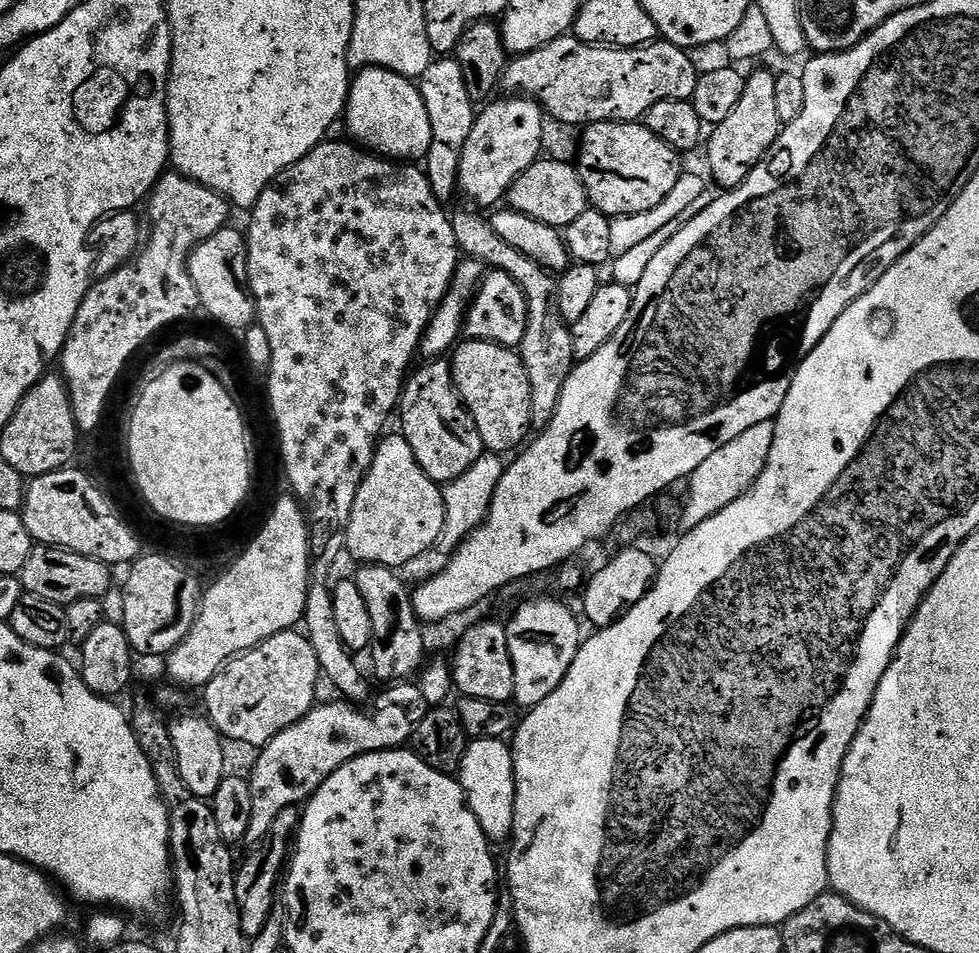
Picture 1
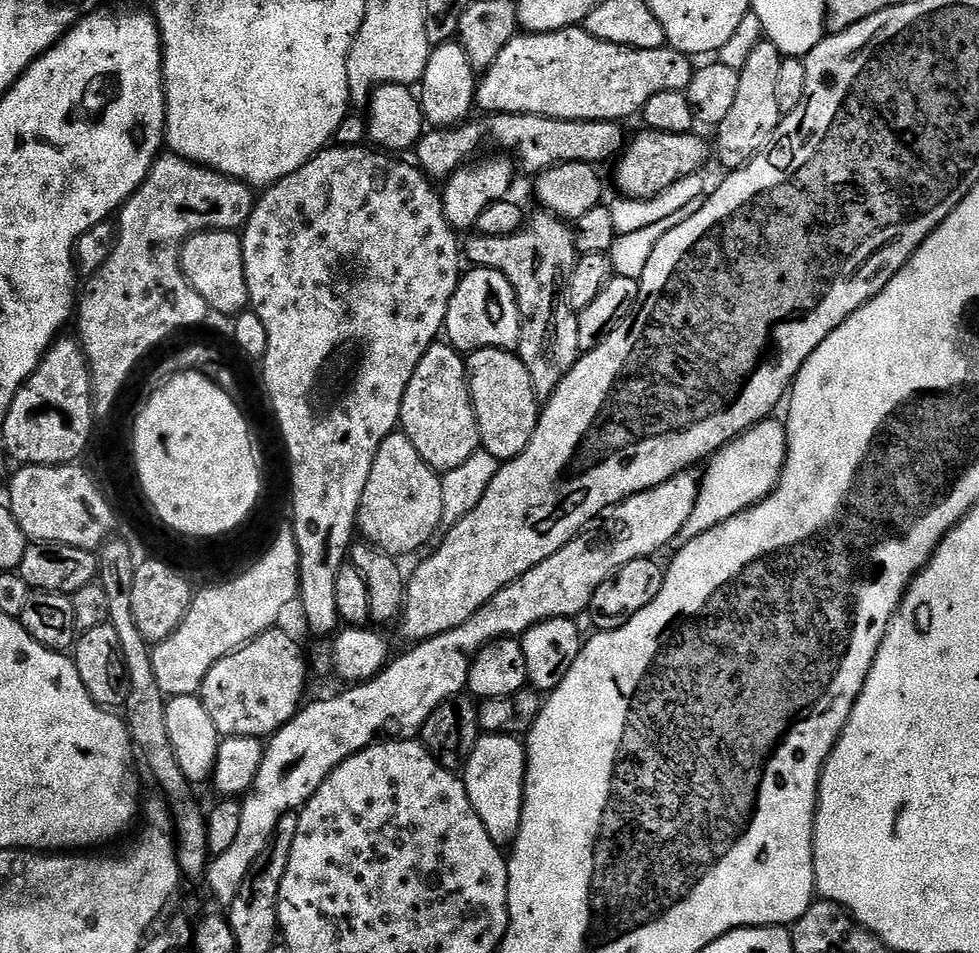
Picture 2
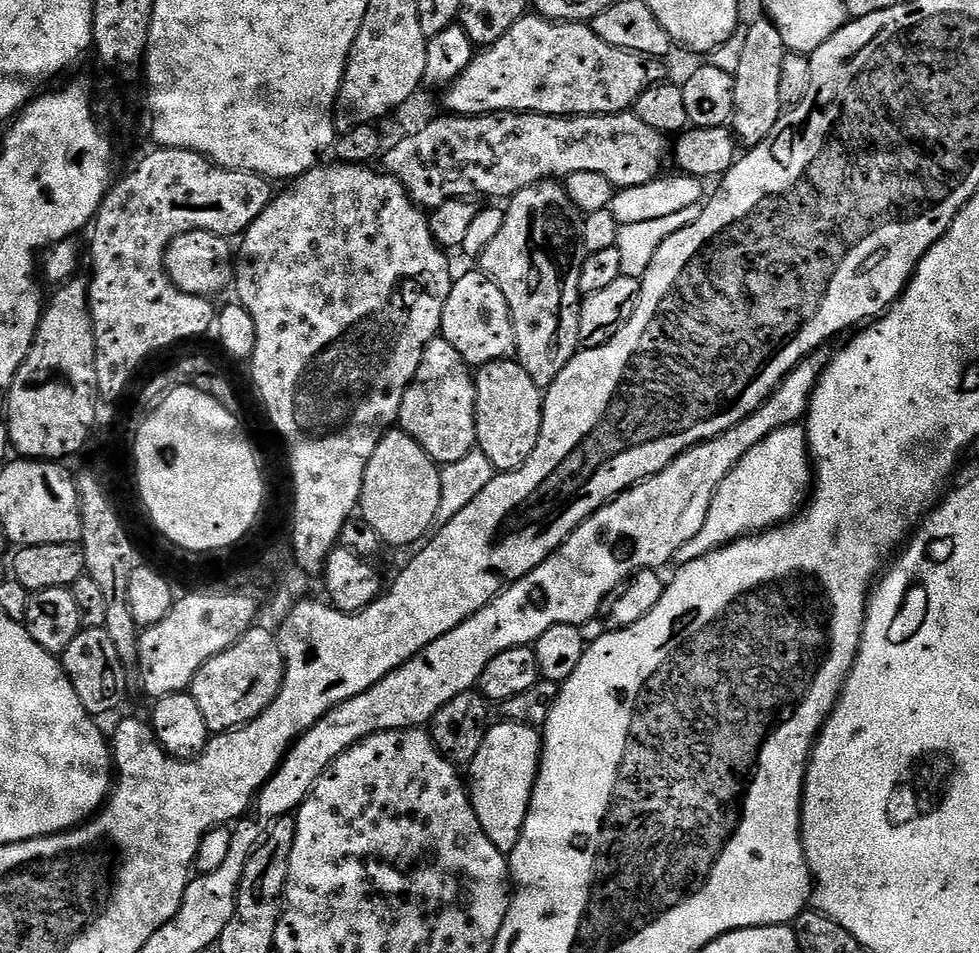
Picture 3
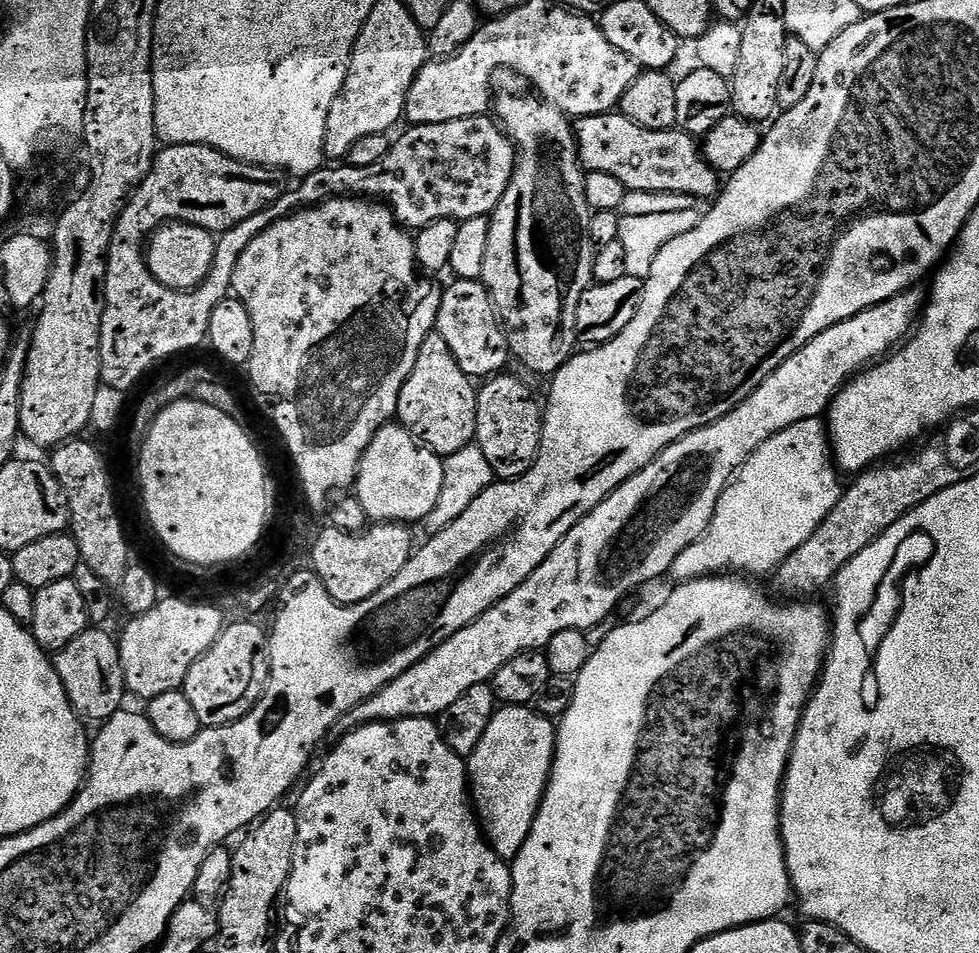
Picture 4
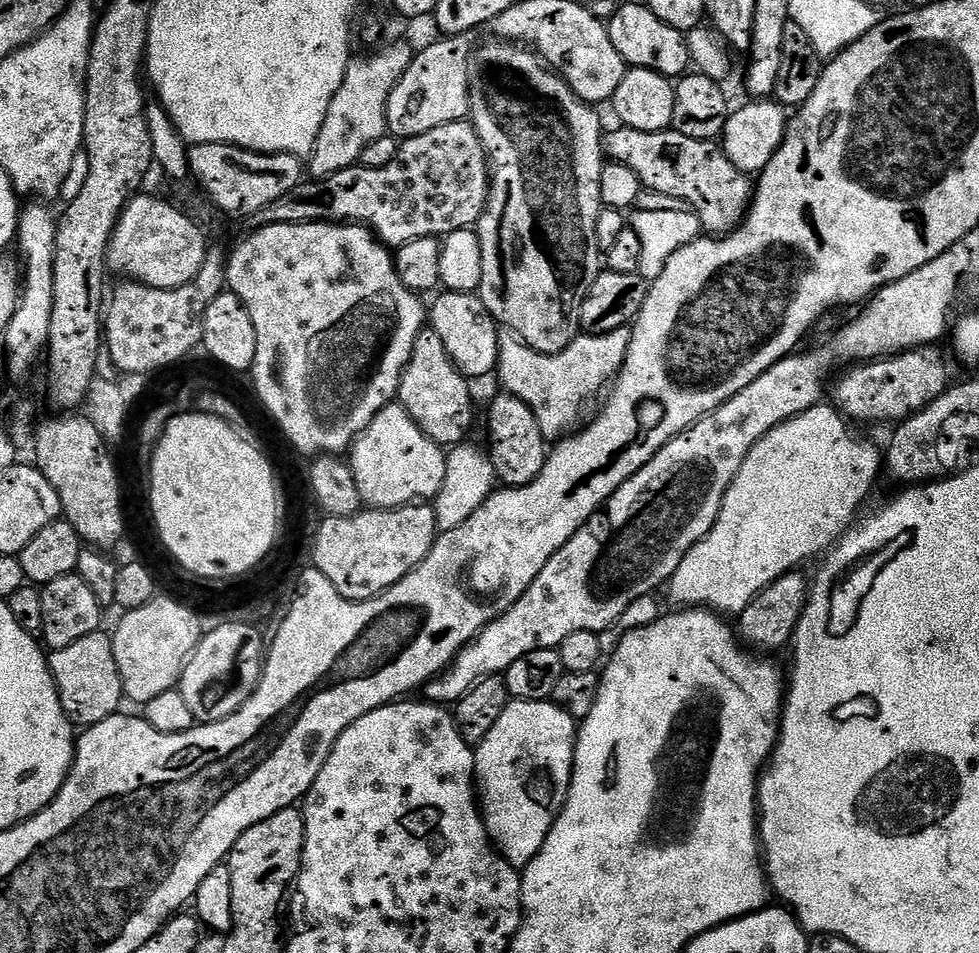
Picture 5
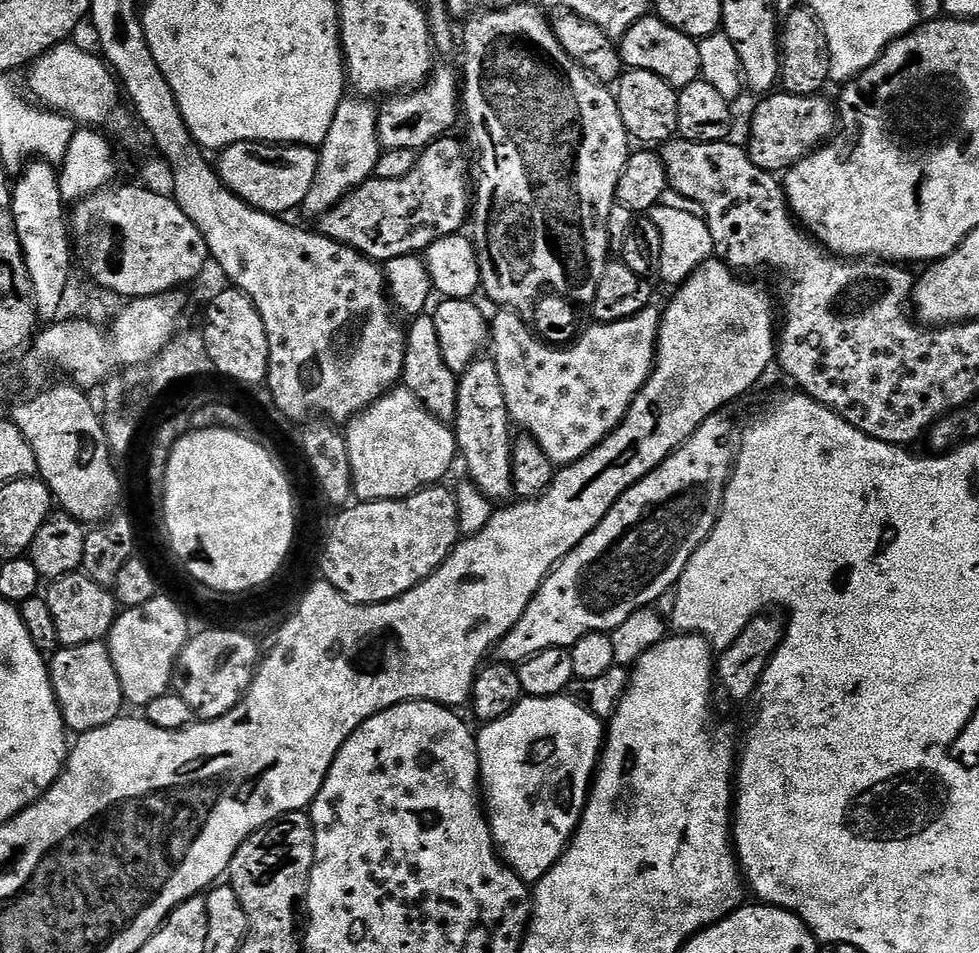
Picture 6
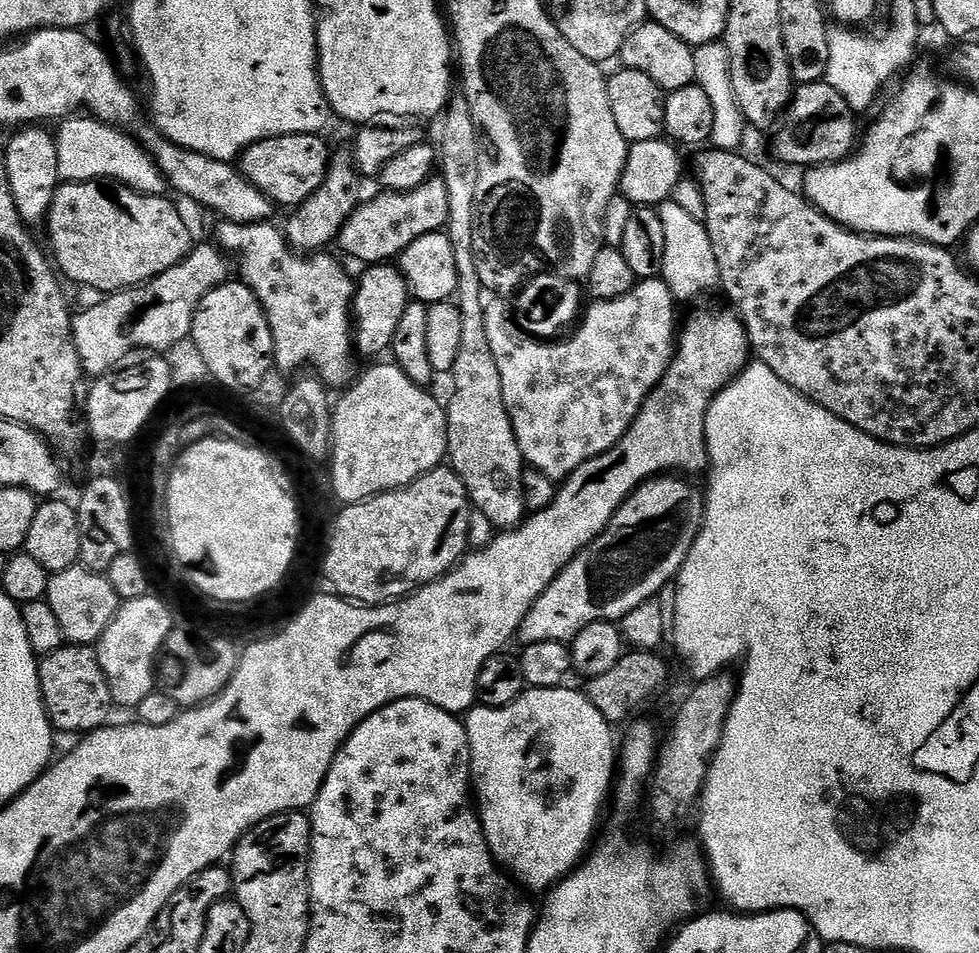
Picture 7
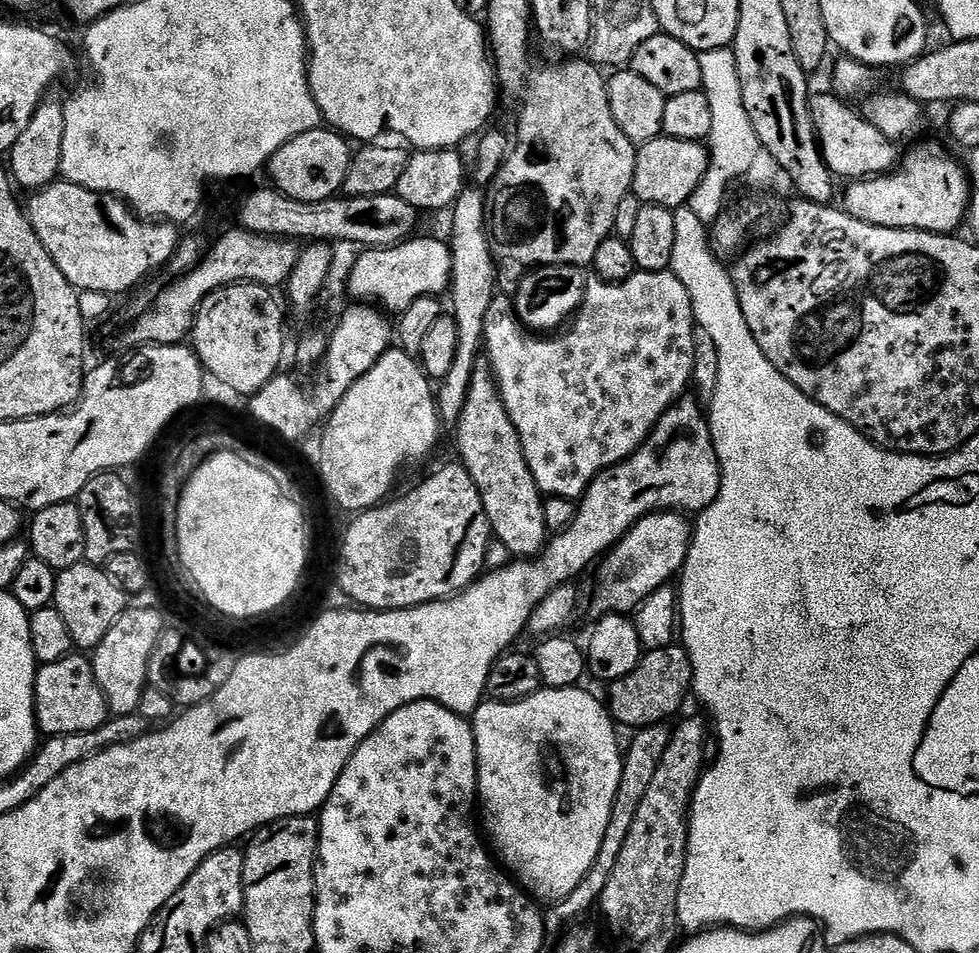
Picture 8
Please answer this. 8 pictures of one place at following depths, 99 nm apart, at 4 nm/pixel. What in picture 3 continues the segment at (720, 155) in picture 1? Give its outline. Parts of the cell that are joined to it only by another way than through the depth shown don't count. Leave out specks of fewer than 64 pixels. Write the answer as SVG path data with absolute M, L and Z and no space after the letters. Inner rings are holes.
M767 18L756 20L747 25L746 42L743 43L742 58L734 82L734 110L730 127L739 143L745 149L756 148L779 122L782 109L778 89L782 87L782 58L786 49L778 26Z

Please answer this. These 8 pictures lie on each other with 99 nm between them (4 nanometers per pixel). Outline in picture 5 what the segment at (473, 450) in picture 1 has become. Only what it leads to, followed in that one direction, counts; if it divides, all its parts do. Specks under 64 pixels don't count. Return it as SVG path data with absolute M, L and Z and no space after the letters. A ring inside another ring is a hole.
M431 326L424 327L414 342L414 350L410 354L410 362L404 367L404 373L400 379L400 391L398 403L414 418L418 430L426 434L436 444L441 446L463 445L469 438L468 431L472 428L472 392L468 389L469 381L452 364L450 354L446 354L446 346L442 338Z

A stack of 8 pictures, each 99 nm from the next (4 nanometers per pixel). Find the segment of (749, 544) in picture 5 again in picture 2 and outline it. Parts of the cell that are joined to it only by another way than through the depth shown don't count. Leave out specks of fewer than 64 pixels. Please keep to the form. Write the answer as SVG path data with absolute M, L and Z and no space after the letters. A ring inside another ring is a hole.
M776 419L759 420L707 461L708 469L699 479L698 498L690 518L686 518L686 524L675 538L677 549L684 548L694 537L714 530L714 526L740 512L761 504L774 491L788 457L788 429L783 419Z

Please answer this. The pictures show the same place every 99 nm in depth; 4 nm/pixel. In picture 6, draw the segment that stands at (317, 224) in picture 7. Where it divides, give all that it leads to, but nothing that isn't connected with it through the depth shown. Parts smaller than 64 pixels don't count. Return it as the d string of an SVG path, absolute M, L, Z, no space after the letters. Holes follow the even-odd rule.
M345 98L338 106L338 110L334 114L334 122L330 122L330 132L326 134L324 141L318 145L317 173L314 174L313 185L310 186L310 192L306 194L302 205L303 211L308 211L313 218L323 216L333 205L338 203L341 197L348 195L357 185L373 179L376 171L376 163L382 151L380 139L376 134L376 113L378 108L371 99L355 99Z

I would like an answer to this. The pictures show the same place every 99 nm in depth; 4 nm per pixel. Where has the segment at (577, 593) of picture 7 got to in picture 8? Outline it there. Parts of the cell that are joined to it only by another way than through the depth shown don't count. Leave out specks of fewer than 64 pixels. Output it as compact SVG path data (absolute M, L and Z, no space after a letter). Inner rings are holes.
M651 512L644 516L632 529L619 540L613 548L599 561L596 572L596 589L592 592L592 608L596 614L628 614L638 609L647 596L671 581L684 567L684 559L688 556L688 548L692 545L693 525L688 524L678 512Z

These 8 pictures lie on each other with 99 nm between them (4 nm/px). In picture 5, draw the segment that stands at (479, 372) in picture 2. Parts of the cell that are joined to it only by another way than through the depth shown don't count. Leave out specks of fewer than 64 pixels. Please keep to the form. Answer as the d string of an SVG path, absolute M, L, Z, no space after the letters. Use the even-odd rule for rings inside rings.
M501 391L488 408L488 448L486 455L492 461L495 479L501 485L521 488L534 482L542 474L542 466L548 461L549 445L534 418L534 410L510 393Z

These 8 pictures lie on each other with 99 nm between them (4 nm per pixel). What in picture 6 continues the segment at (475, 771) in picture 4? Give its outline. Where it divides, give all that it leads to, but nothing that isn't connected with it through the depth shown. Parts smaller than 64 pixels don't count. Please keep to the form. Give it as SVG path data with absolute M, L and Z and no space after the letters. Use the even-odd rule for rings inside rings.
M568 694L522 698L502 718L487 721L481 728L484 729L479 729L476 737L480 759L479 783L483 788L482 800L486 805L492 843L512 872L532 886L560 860L580 821L586 793L606 739L606 728L601 717Z

